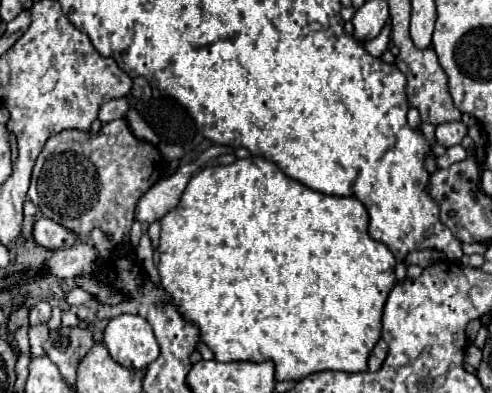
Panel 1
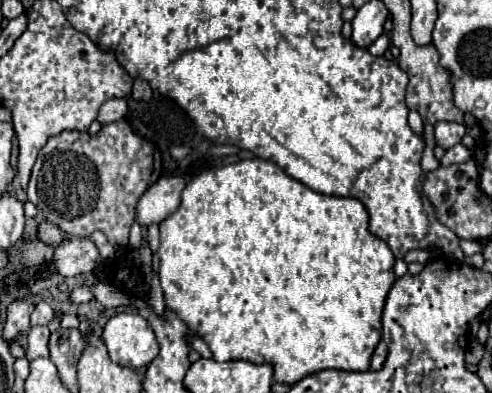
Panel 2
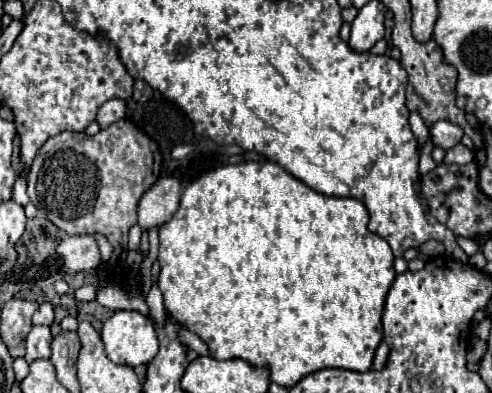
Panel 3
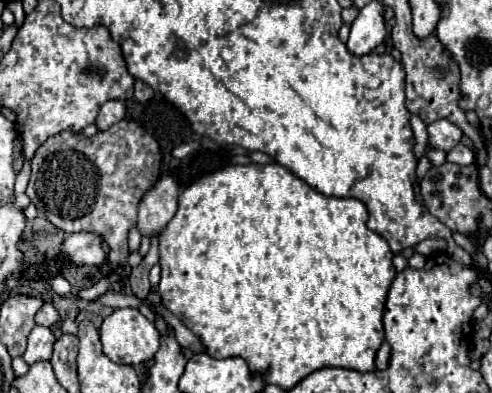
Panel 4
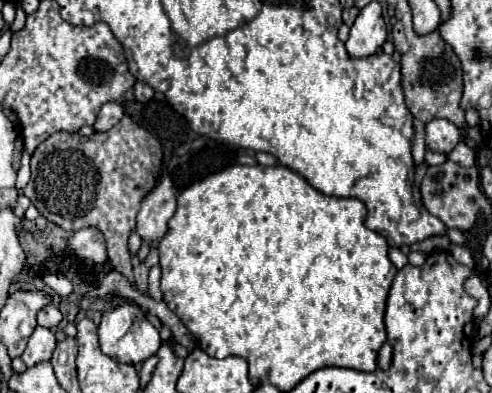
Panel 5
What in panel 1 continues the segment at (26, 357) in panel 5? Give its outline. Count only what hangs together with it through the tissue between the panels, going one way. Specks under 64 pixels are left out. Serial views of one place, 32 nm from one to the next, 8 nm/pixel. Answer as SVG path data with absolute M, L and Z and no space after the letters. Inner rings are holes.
M46 324L30 326L28 336L30 336L30 352L32 352L32 356L44 356L42 342L48 338L48 326Z

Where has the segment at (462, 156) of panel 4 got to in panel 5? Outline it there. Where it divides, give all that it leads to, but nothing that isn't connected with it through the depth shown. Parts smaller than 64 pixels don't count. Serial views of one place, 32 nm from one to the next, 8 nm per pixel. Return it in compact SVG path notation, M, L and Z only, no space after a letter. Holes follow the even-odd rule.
M460 142L454 150L447 156L448 160L458 162L460 166L472 166L474 164L474 150Z

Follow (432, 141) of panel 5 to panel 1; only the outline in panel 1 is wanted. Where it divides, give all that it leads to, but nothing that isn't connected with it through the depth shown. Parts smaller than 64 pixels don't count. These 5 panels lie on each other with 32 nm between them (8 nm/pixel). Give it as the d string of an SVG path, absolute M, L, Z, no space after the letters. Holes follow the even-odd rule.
M448 122L448 124L440 124L436 126L436 140L450 148L450 146L456 146L462 142L462 138L466 136L468 128L464 122Z

